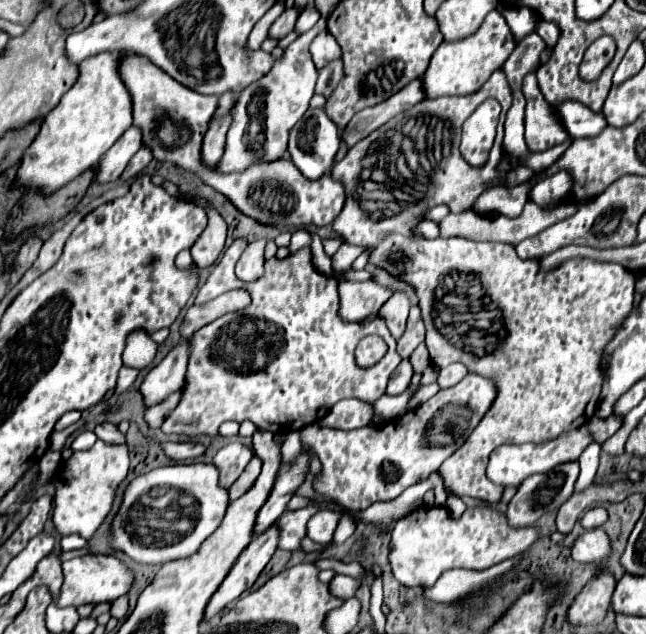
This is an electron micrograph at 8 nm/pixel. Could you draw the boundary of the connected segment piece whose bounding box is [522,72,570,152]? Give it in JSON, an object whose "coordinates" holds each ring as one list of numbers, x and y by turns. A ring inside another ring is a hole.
{"coordinates":[[535,72,524,78,522,91,528,104,526,104,526,144,530,150,542,152,556,144,570,140,564,124,560,122,552,104,548,104,538,88]]}

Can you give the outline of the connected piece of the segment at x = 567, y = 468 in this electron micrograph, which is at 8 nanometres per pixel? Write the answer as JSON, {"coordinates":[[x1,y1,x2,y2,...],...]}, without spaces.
{"coordinates":[[564,462,556,468,552,468,550,472,544,472,544,474,534,474,530,478,526,478,520,488,516,490,514,498,510,500,508,504,508,510,506,510,506,518,508,518,508,524,512,528,524,528,524,526,532,526,536,524,536,520,546,514,546,512,554,512,558,510,574,492,574,482,578,478,578,462]]}

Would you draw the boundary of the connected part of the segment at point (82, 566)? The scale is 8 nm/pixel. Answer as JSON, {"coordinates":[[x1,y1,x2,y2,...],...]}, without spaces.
{"coordinates":[[84,554,76,556,62,564,64,570,64,584,60,594,60,606,80,606,86,602,114,602,118,596,126,594,132,586,132,572,124,566,122,560,118,560,112,554]]}

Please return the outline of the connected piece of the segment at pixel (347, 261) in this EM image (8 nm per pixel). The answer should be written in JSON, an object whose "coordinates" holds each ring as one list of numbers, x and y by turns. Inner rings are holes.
{"coordinates":[[343,242,338,251,331,258,333,270,339,271,350,269,354,260,363,252,363,248]]}

